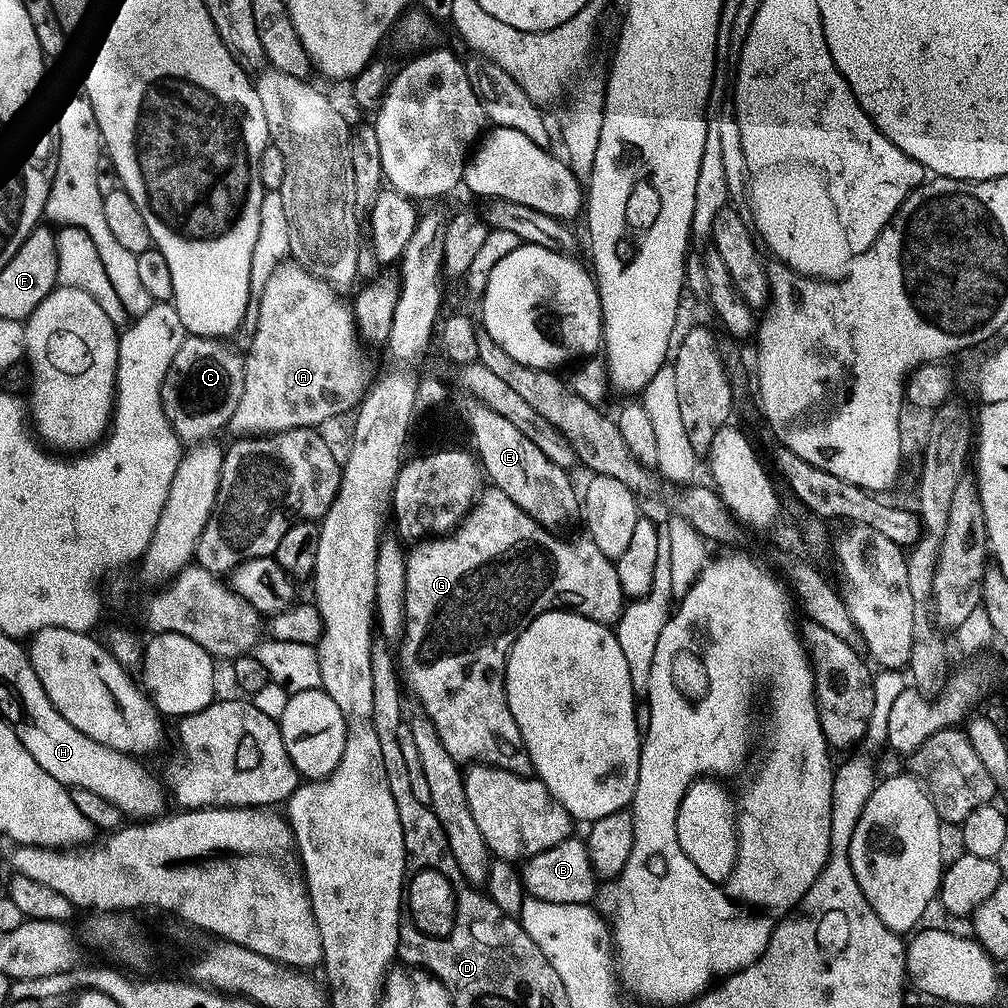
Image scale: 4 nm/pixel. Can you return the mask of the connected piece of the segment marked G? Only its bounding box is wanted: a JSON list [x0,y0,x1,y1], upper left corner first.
[398,486,626,777]

